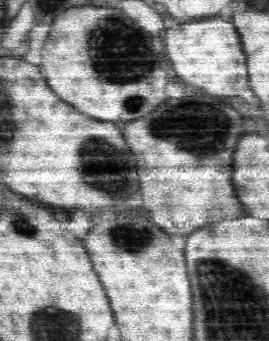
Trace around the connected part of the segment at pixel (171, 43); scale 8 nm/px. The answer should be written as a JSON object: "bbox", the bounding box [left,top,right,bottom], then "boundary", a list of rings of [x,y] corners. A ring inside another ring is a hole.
{"bbox":[165,18,247,96],"boundary":[[[223,18],[189,22],[177,30],[167,30],[165,50],[170,66],[181,84],[185,82],[213,96],[237,96],[247,88],[247,68],[245,58],[239,50],[239,36],[235,34],[231,22]]]}

